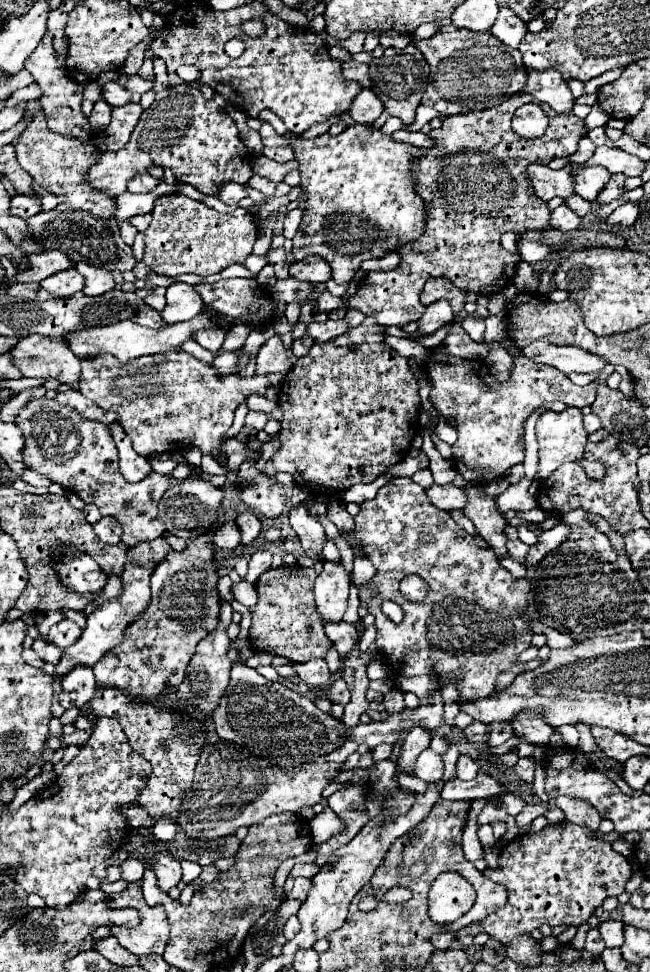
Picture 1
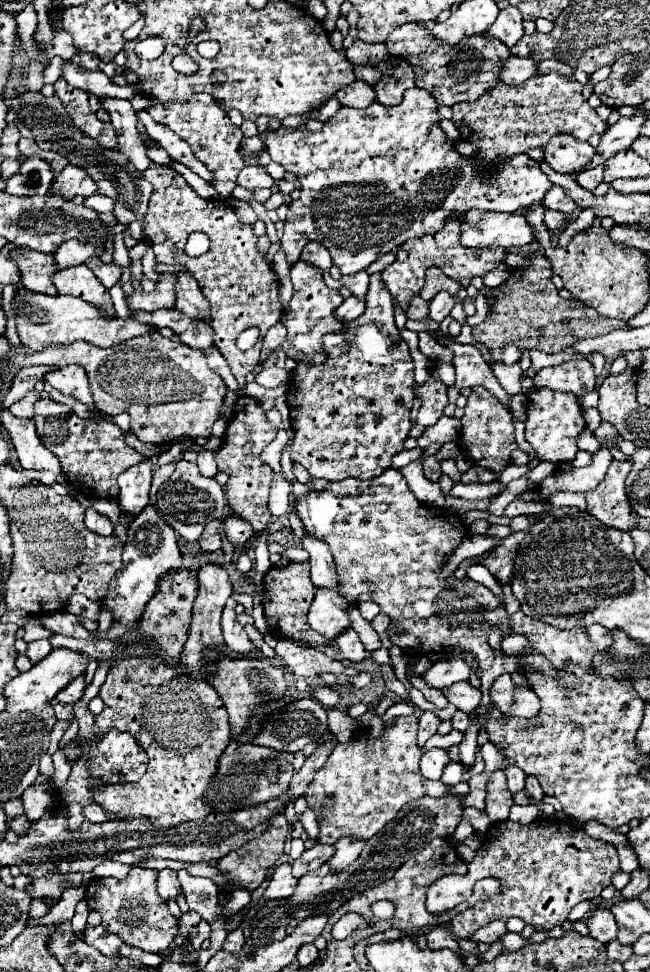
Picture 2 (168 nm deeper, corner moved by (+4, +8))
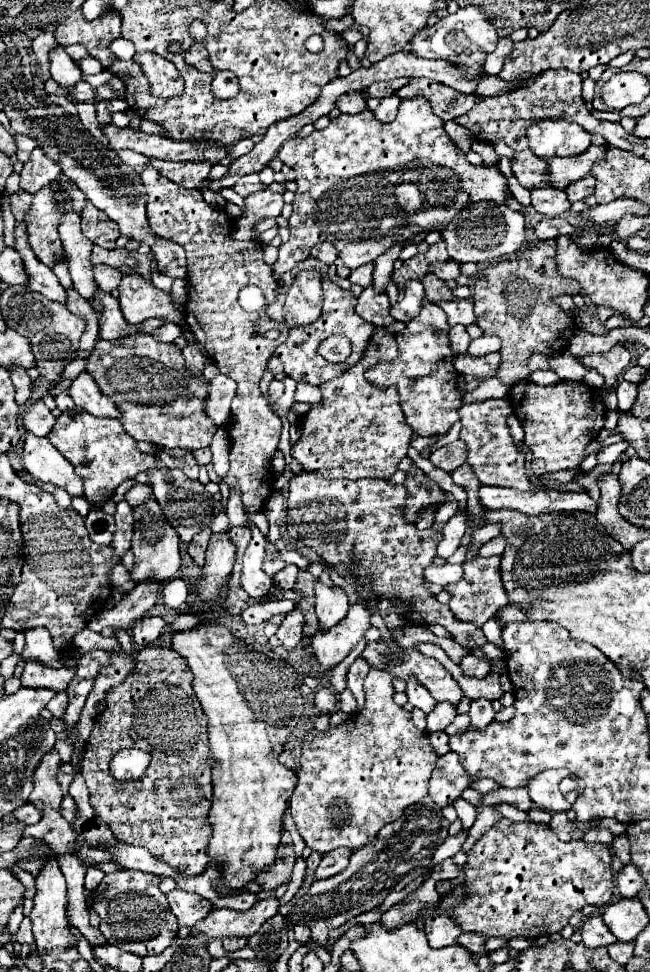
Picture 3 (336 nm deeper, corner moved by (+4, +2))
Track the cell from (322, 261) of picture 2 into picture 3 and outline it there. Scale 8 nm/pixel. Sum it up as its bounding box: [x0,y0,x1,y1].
[311,241,339,265]

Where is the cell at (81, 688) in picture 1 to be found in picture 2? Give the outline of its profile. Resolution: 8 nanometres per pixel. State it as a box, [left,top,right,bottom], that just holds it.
[55,675,85,703]

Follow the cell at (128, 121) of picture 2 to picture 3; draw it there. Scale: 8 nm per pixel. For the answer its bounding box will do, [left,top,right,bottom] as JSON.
[67,83,95,103]

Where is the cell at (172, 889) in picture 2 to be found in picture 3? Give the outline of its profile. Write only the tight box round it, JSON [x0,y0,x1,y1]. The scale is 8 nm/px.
[167,889,211,927]

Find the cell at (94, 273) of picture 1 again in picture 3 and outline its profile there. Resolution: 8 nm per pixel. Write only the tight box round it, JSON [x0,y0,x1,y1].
[95,263,123,293]

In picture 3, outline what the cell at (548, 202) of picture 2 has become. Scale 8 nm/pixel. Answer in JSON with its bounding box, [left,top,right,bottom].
[531,187,569,217]

